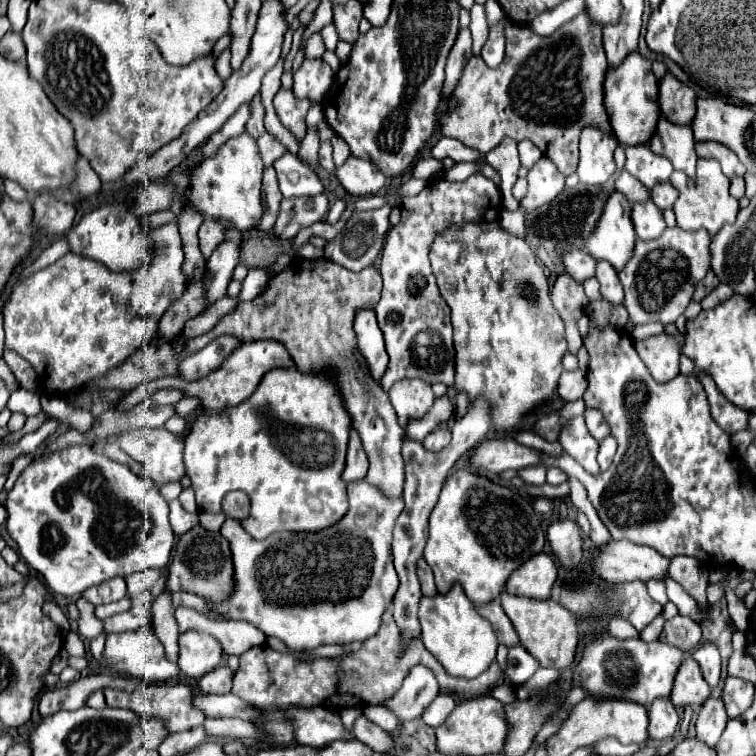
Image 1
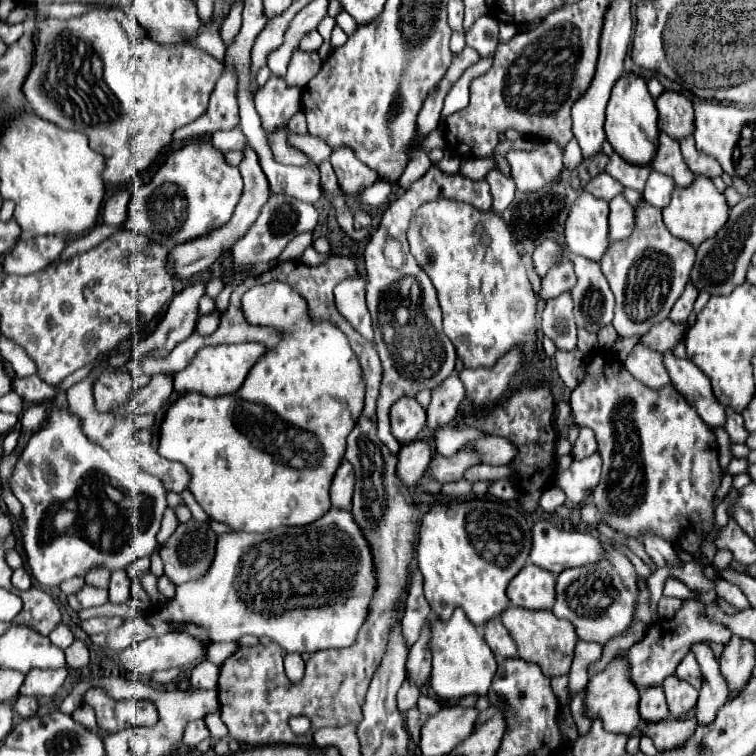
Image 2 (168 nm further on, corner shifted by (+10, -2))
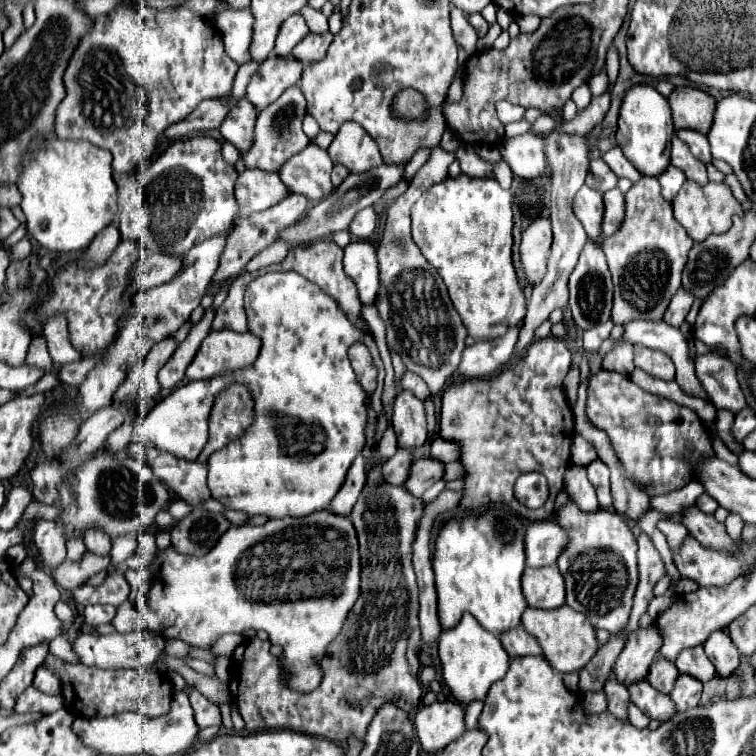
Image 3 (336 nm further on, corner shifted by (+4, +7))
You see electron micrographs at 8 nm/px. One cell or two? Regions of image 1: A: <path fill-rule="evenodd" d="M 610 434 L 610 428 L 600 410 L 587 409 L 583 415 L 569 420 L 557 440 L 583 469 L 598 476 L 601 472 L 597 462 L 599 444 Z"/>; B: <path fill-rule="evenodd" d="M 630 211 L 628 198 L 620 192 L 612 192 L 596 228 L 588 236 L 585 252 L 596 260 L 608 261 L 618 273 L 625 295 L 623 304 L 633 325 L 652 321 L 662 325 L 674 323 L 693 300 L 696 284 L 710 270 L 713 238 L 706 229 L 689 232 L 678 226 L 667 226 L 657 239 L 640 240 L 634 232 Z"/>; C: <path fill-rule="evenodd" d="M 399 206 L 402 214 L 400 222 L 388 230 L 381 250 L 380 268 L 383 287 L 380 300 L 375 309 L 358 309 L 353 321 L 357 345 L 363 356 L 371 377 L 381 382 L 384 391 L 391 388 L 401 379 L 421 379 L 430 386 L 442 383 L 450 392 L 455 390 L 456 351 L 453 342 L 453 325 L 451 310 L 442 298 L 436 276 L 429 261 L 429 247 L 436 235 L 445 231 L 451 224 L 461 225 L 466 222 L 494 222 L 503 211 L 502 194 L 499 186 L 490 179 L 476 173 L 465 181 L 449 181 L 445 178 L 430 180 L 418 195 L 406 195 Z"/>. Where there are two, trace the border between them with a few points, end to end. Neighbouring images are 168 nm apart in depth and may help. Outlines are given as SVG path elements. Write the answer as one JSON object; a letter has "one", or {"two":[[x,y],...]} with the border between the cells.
{"A":{"two":[[583,415],[587,431],[599,443]]},"B":{"two":[[637,239],[634,242],[633,250],[627,262],[617,272]]},"C":{"two":[[374,309],[388,356],[388,364],[381,375],[381,381]]}}

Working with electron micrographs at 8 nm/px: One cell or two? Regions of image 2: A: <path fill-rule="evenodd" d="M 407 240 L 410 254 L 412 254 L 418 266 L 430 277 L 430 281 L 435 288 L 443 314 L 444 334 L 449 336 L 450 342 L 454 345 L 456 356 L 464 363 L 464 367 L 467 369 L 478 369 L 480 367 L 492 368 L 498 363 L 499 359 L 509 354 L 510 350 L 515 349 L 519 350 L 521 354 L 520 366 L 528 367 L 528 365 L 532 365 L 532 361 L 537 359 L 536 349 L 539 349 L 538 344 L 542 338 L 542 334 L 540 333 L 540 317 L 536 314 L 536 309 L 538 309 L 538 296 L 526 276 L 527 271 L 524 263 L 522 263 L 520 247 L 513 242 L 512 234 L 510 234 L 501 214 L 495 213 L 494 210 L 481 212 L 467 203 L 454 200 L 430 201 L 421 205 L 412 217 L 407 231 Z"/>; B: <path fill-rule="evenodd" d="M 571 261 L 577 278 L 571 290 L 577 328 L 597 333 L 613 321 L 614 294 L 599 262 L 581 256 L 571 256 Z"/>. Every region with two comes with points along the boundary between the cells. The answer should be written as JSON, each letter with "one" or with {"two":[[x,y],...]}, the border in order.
{"A":"one","B":"one"}

